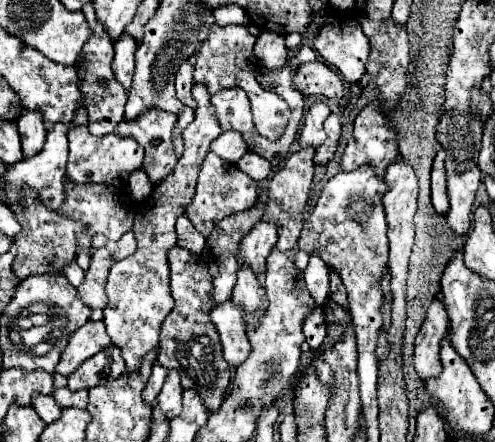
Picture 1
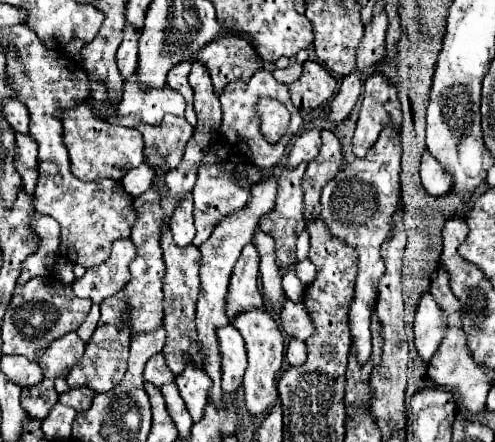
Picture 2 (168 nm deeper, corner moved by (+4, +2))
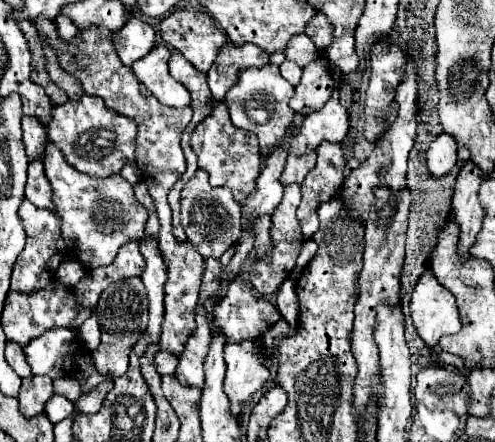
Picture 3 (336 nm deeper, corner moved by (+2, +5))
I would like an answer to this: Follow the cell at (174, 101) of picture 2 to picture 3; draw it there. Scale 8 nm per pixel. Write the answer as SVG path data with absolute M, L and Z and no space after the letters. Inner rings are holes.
M158 45L150 51L150 55L140 59L138 63L134 63L132 71L134 71L136 79L160 103L164 103L168 107L186 107L190 103L190 93L186 91L186 87L182 87L182 83L178 83L176 79L170 77L170 73L168 73L170 55L172 53L164 45Z

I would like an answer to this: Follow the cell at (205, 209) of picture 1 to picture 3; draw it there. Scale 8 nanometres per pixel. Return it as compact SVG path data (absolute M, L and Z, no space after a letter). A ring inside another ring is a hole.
M198 169L194 179L184 185L182 189L182 225L186 231L186 237L190 243L194 243L196 251L208 259L208 257L222 257L226 249L230 249L242 231L240 223L240 203L234 201L232 191L228 187L212 187L208 183L208 173L204 169Z

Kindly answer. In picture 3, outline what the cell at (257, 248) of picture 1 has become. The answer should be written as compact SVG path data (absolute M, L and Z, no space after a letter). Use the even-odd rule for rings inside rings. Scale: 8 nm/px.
M238 275L236 279L230 281L228 291L222 297L222 301L218 303L218 307L214 307L214 319L218 319L218 327L222 327L222 331L226 331L228 341L240 343L242 339L256 339L260 333L264 333L268 327L272 327L280 319L280 313L264 297L258 299L254 295L254 287L246 285L246 279L242 275Z

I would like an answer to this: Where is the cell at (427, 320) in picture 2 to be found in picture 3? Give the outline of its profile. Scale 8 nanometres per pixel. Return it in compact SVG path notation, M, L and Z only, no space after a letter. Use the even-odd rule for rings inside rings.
M426 271L426 275L418 279L410 311L414 327L428 347L434 347L442 335L460 331L454 295L436 283L432 271Z

